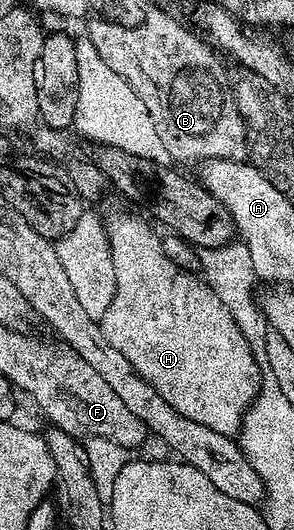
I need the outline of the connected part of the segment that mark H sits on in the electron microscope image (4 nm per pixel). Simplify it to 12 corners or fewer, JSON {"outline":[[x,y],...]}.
{"outline":[[105,214],[103,336],[178,408],[236,435],[261,372],[162,235]]}

